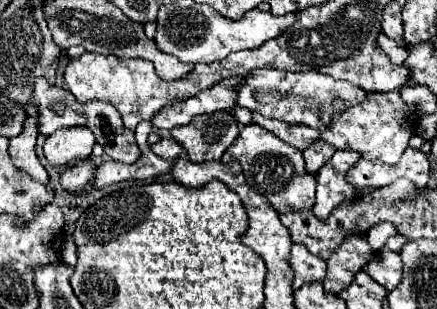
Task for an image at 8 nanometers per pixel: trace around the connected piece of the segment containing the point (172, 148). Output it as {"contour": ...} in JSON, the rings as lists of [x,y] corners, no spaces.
{"contour":[[[159,139],[155,145],[151,145],[151,149],[163,159],[177,159],[183,153],[183,147],[175,139]]]}

